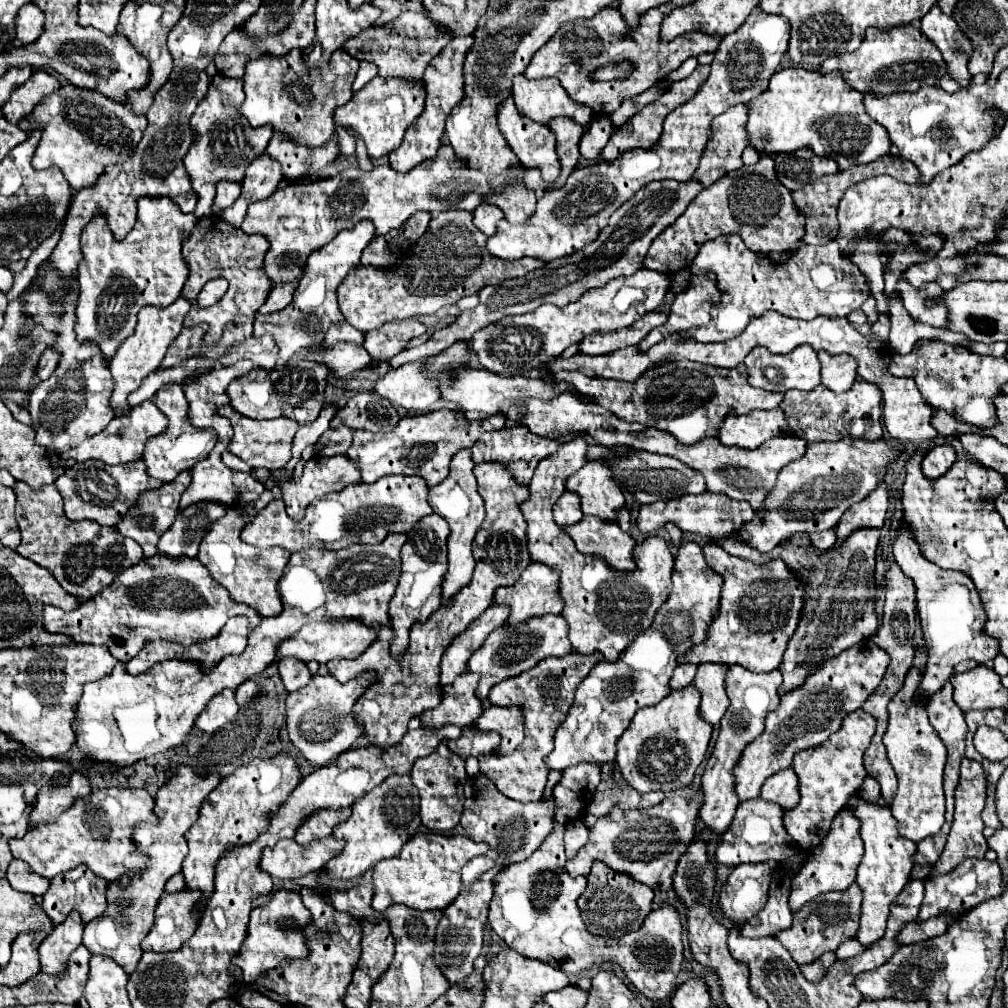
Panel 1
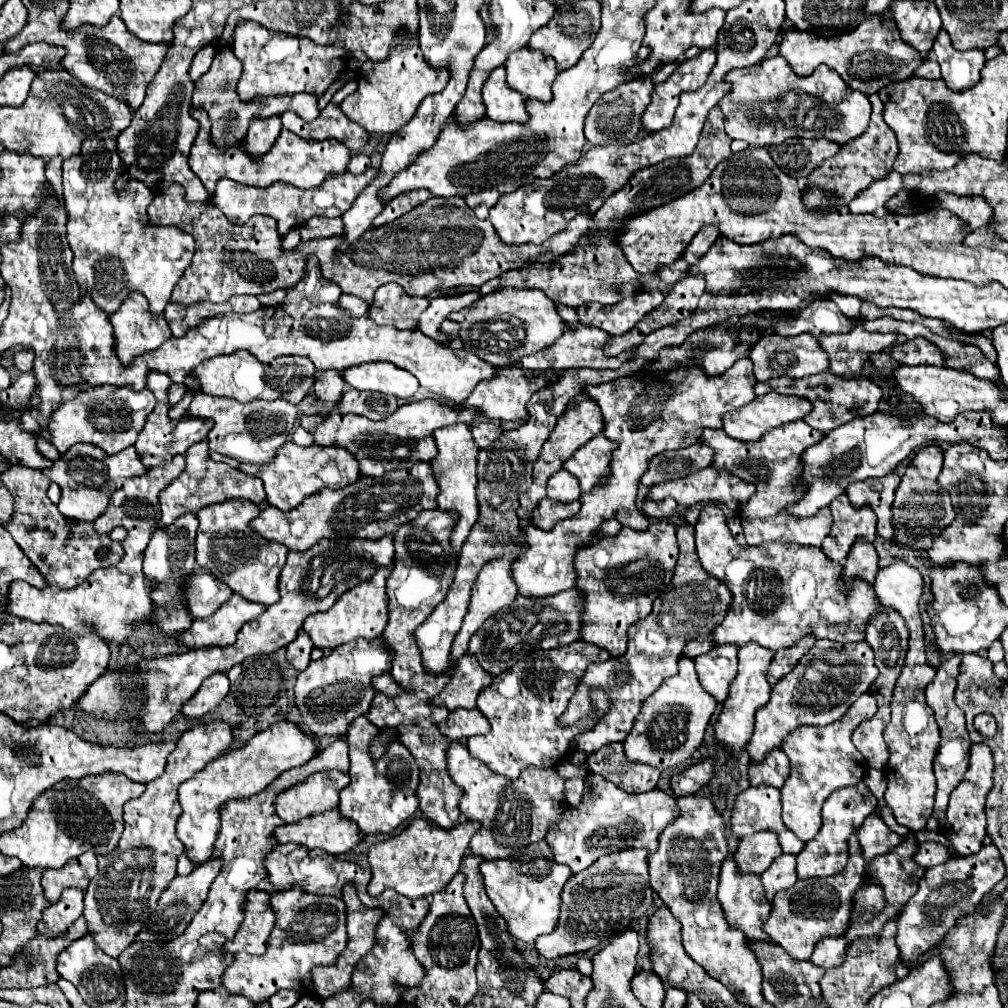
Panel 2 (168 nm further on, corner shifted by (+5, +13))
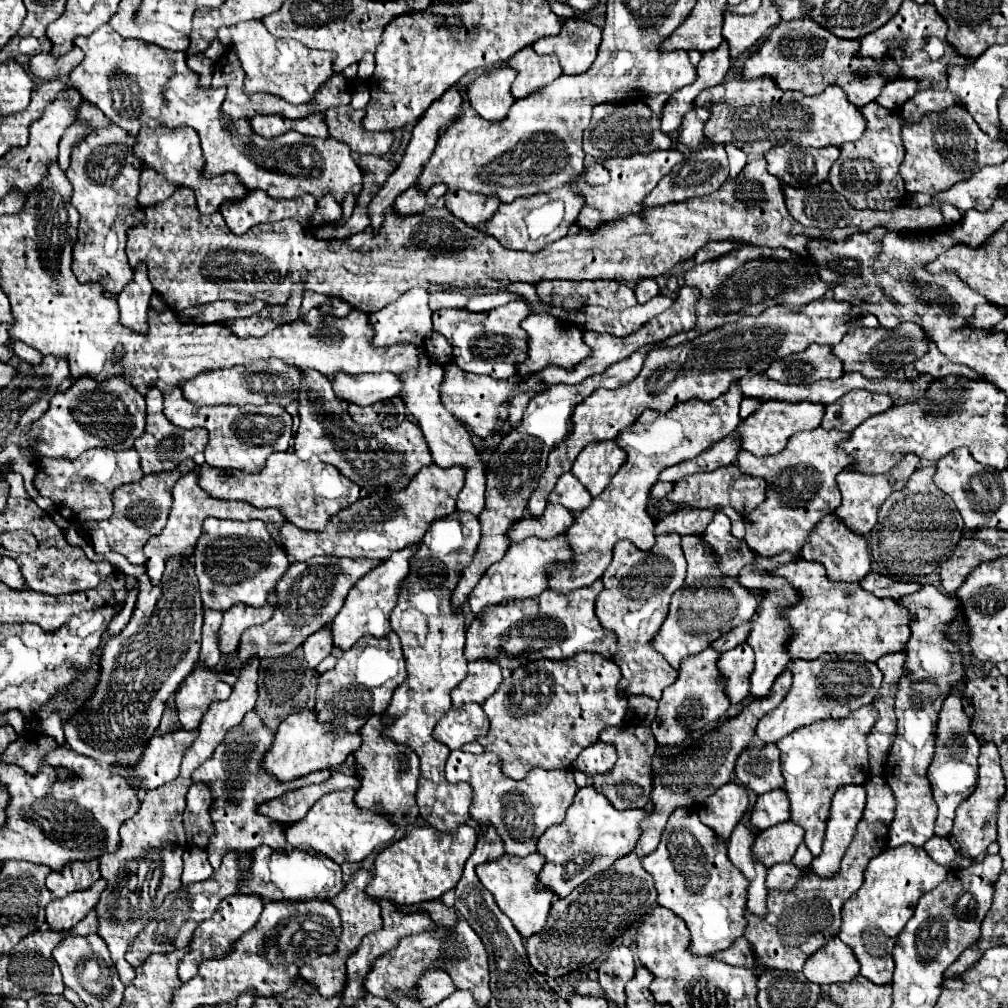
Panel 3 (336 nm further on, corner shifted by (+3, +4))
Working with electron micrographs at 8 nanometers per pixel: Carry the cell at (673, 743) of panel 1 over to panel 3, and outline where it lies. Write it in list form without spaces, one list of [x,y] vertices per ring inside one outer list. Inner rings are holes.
[[[708,648],[700,654],[684,658],[684,662],[680,664],[678,680],[664,690],[664,694],[658,702],[658,714],[650,726],[656,736],[656,742],[680,744],[690,732],[700,730],[706,724],[720,720],[724,716],[724,712],[730,708],[726,684],[716,666],[718,658],[720,658],[720,654],[714,648]]]

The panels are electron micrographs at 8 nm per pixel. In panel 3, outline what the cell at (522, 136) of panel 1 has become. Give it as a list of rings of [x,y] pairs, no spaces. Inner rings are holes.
[[[500,66],[468,82],[466,96],[474,106],[474,110],[484,120],[498,122],[510,110],[510,106],[514,104],[510,92],[514,78],[516,78],[516,70],[512,70],[510,66]]]

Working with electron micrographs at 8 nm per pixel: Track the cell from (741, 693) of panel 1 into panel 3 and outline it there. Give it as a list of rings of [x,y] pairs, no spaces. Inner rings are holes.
[[[756,554],[756,562],[752,562],[752,566],[748,566],[748,570],[740,570],[738,574],[738,582],[744,588],[750,590],[762,590],[766,594],[766,598],[760,600],[758,612],[754,616],[754,628],[748,636],[748,644],[752,646],[754,654],[756,654],[756,668],[752,672],[752,696],[754,698],[764,698],[768,696],[774,680],[788,668],[790,660],[788,652],[784,650],[788,638],[792,636],[792,630],[788,630],[788,620],[784,618],[784,610],[796,602],[796,590],[792,590],[792,586],[788,586],[788,582],[784,582],[784,578],[780,576],[772,576],[772,568],[780,566],[780,564],[788,564],[788,562],[796,562],[798,558],[794,554],[776,554],[776,558],[760,558],[760,554]]]

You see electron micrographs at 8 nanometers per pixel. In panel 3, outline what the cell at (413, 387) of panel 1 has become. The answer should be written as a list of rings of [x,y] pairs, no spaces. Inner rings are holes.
[[[392,372],[356,374],[336,374],[332,380],[336,396],[350,404],[370,406],[374,402],[392,398],[400,394],[402,382]]]

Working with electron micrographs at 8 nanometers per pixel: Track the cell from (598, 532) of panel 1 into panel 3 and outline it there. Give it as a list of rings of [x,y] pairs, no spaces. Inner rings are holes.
[[[548,504],[542,516],[524,516],[516,520],[516,526],[508,530],[508,540],[522,542],[528,536],[536,536],[542,540],[554,538],[556,534],[564,532],[568,526],[572,526],[572,512],[568,512],[560,504]]]

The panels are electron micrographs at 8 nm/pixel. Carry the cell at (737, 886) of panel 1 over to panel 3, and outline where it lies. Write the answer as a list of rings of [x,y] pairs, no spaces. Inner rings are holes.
[[[794,822],[776,824],[758,834],[754,842],[754,856],[764,862],[764,866],[774,866],[778,862],[790,862],[796,854],[796,848],[802,844],[804,830]]]

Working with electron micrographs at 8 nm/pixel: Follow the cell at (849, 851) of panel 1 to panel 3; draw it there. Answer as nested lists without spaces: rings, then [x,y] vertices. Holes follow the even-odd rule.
[[[842,786],[834,794],[822,854],[814,858],[810,866],[818,876],[828,878],[836,874],[836,870],[840,868],[840,860],[846,852],[846,846],[854,838],[856,824],[862,818],[864,806],[866,806],[864,786]]]

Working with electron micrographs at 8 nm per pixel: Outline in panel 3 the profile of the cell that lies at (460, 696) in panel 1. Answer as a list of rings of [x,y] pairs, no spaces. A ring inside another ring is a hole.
[[[478,660],[468,664],[468,676],[452,692],[452,704],[462,706],[466,702],[482,704],[490,698],[502,682],[502,670],[492,660]]]

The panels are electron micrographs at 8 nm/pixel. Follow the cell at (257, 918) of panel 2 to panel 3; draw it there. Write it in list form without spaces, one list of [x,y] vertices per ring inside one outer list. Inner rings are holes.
[[[236,894],[236,896],[228,896],[222,906],[216,910],[216,914],[204,922],[198,924],[198,930],[194,930],[194,936],[190,940],[190,952],[184,956],[184,960],[180,962],[178,966],[178,976],[182,982],[188,982],[202,960],[208,960],[208,958],[216,958],[216,956],[224,956],[228,950],[232,950],[232,944],[234,940],[238,940],[244,932],[248,932],[250,928],[256,926],[258,922],[258,916],[262,912],[262,900],[260,896],[256,894]]]

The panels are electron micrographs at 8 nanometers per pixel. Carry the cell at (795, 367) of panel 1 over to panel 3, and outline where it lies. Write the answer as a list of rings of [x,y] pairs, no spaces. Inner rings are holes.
[[[812,344],[808,350],[790,354],[782,360],[770,364],[764,372],[768,378],[784,382],[784,384],[802,384],[802,382],[816,382],[822,378],[834,380],[844,374],[842,362],[832,354],[830,346]]]

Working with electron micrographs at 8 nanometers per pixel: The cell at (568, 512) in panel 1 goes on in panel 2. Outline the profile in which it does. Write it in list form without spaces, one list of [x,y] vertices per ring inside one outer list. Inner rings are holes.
[[[564,469],[554,473],[548,481],[548,497],[558,503],[572,503],[572,501],[580,499],[578,479]]]

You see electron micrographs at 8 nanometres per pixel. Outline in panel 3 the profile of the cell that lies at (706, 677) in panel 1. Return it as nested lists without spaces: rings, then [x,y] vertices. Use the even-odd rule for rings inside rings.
[[[744,642],[720,656],[720,672],[726,680],[726,692],[732,704],[738,704],[750,694],[750,674],[754,670],[754,652]]]

